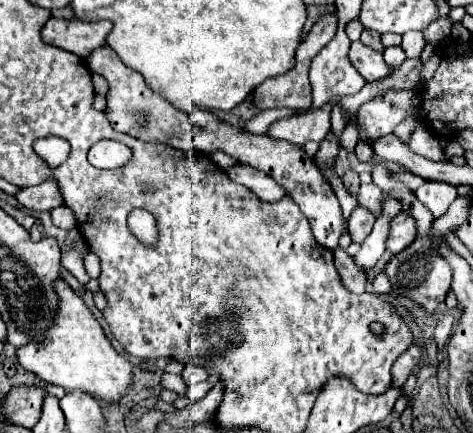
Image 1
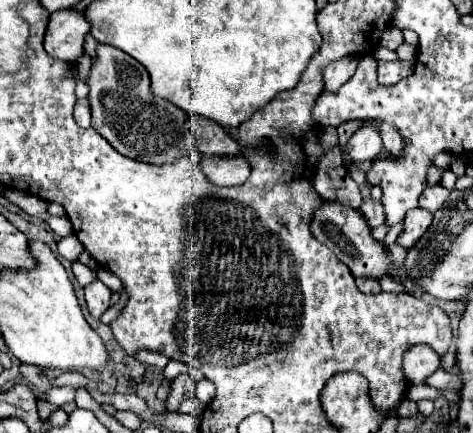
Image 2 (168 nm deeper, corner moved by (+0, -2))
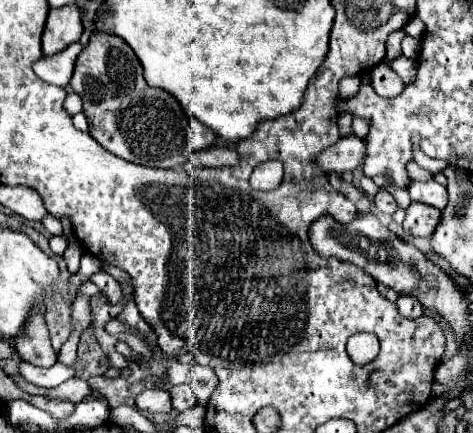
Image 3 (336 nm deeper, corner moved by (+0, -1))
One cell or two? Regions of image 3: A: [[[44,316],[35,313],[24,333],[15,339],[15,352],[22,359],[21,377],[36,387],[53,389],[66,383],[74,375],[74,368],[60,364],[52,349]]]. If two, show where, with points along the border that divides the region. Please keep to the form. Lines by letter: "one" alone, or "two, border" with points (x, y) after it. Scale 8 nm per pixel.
A: two, border (22, 361), (44, 368), (57, 362)

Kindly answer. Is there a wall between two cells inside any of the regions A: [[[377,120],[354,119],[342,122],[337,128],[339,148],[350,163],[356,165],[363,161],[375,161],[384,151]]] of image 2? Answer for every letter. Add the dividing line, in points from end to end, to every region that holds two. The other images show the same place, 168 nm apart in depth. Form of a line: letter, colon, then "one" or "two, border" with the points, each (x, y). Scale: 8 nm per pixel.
A: two, border (366, 121), (342, 145), (342, 148)

